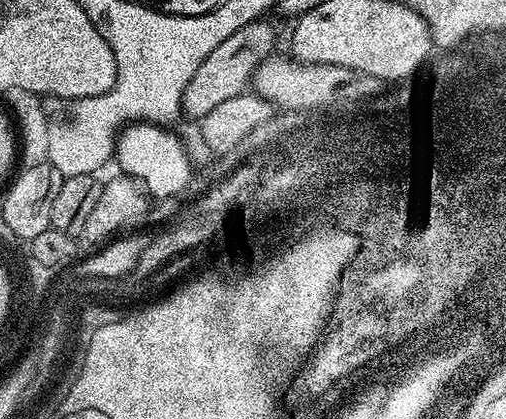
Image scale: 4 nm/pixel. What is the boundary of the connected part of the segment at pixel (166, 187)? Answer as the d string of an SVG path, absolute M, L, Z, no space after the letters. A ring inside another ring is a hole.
M130 123L122 128L115 150L116 164L121 164L120 172L133 178L140 183L150 198L173 197L176 193L181 193L189 185L189 180L195 174L195 169L191 164L190 154L186 153L184 143L180 136L173 134L174 130L160 125L150 125L148 123Z

